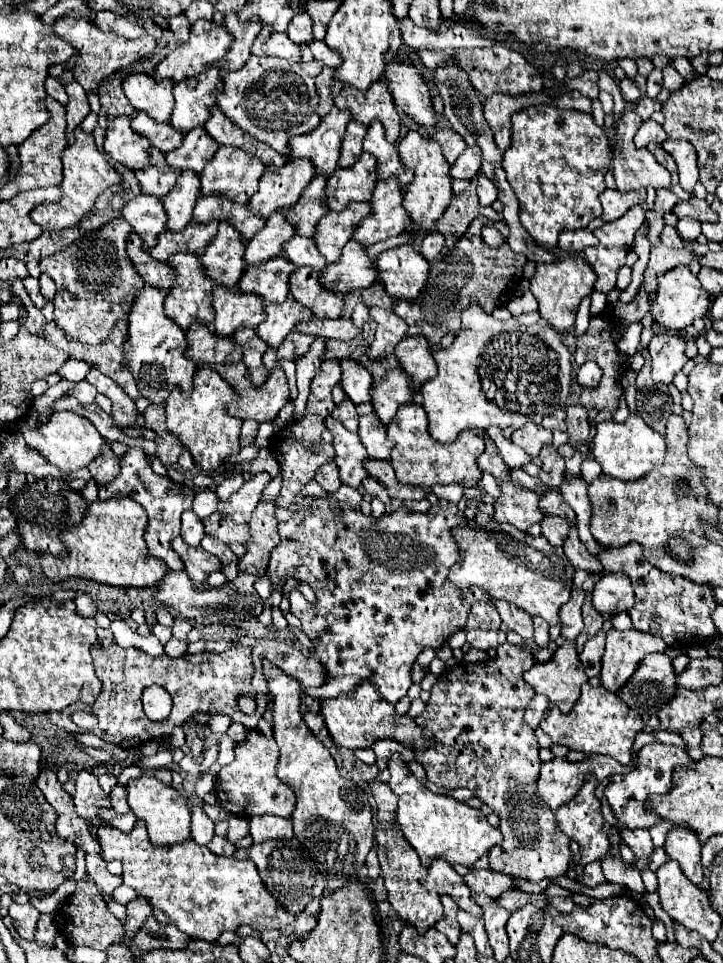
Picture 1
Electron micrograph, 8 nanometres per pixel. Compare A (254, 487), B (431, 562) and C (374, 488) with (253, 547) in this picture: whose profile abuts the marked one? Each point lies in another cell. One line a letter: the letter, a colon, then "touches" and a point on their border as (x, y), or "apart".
A: touches (249, 520)
B: touches (273, 548)
C: apart

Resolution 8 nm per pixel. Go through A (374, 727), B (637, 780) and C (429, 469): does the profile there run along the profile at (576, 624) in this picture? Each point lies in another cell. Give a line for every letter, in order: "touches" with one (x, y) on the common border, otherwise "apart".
A: apart
B: apart
C: apart

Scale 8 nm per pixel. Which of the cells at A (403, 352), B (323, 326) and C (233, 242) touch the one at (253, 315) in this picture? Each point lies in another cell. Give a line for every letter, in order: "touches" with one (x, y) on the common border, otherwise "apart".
A: apart
B: apart
C: touches (225, 286)

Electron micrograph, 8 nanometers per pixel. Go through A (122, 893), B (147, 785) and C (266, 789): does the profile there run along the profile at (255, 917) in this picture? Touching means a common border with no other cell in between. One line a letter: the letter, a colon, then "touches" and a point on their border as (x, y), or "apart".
A: touches (130, 887)
B: touches (156, 845)
C: apart

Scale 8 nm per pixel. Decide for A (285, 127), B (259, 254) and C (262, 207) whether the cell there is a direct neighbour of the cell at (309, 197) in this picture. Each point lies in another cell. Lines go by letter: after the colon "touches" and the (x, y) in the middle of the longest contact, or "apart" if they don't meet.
A: apart
B: touches (290, 221)
C: touches (302, 192)

